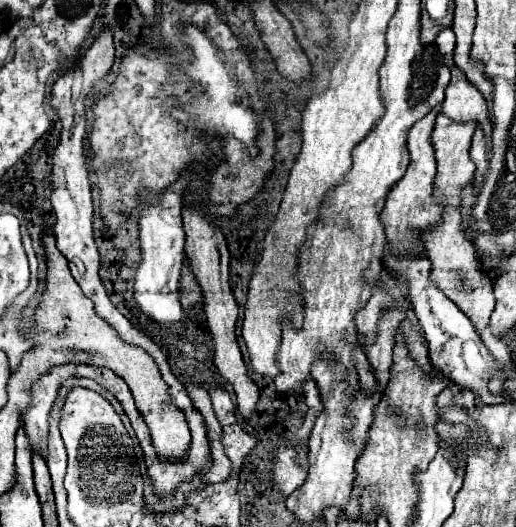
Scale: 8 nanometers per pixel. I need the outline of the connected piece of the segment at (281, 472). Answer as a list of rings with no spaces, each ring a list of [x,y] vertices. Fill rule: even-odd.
[[[279,448],[275,454],[275,468],[273,468],[273,478],[283,496],[289,496],[297,486],[301,486],[307,478],[307,468],[295,462],[297,452],[291,448]]]

